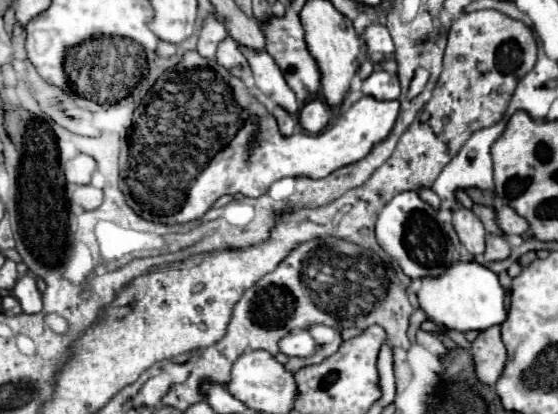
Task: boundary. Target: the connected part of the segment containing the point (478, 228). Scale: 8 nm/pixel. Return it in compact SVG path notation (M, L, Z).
M453 207L451 225L459 235L459 241L471 255L481 255L485 249L485 229L483 223L473 215L471 209Z

